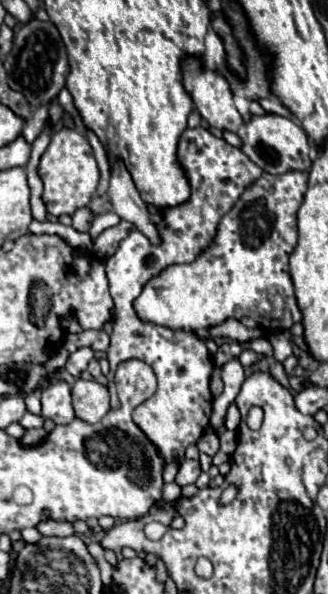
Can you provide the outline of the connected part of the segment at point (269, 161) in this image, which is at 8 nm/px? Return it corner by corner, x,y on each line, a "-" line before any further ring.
255,115
247,125
247,137
243,139
243,147
241,151
255,163
259,165
265,173
271,173
271,175
281,175
281,173
287,173
287,171
309,171
311,167
311,159
309,159
309,151
311,151
311,145
309,145
309,139
307,139
307,133
301,125
297,125
295,121
291,119
285,119
281,115

